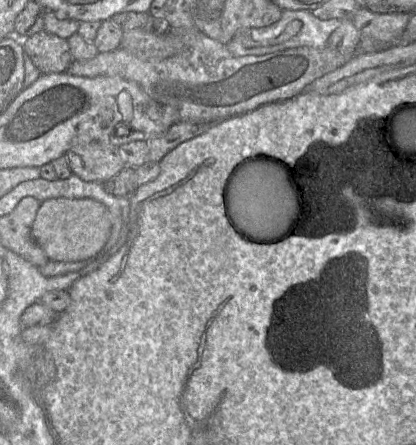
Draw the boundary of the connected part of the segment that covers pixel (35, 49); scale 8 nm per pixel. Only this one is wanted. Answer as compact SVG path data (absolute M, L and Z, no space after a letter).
M45 31L22 39L22 46L42 75L67 72L74 61L67 39Z

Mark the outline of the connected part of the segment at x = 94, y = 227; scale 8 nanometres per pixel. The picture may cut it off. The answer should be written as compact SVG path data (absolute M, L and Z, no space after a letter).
M52 198L43 201L37 211L31 233L50 260L85 261L99 254L106 245L112 228L109 210L92 198Z

